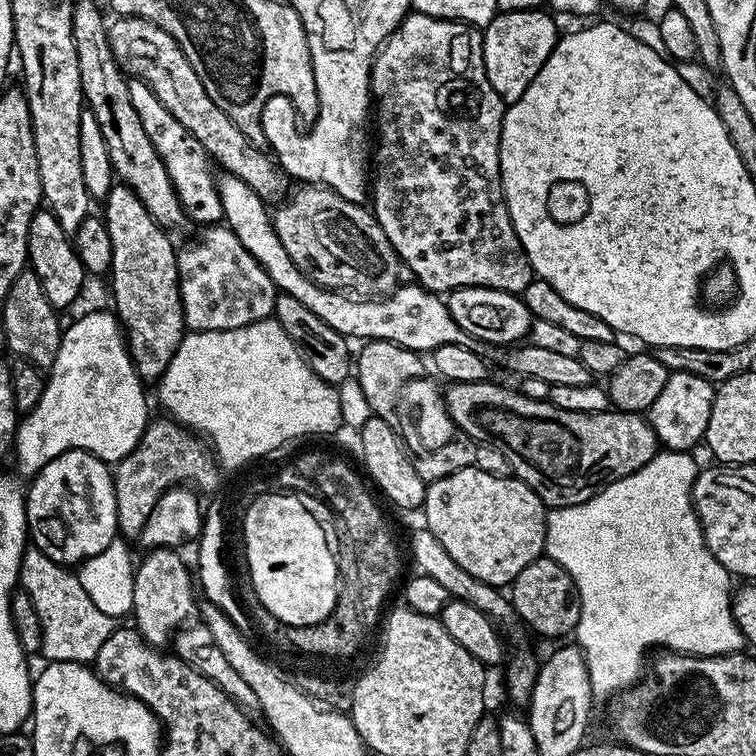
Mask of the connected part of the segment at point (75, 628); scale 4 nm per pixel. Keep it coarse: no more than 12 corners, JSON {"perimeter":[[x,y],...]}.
{"perimeter":[[35,546],[21,589],[43,628],[41,655],[95,661],[115,617]]}

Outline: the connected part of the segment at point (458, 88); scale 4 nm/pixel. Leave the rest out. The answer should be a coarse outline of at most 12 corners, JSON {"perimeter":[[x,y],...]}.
{"perimeter":[[484,37],[372,61],[370,208],[428,292],[522,294]]}

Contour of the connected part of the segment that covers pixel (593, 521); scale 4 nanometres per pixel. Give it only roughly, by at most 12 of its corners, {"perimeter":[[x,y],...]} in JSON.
{"perimeter":[[657,451],[554,508],[545,553],[580,595],[593,697],[655,644],[745,647],[692,505]]}

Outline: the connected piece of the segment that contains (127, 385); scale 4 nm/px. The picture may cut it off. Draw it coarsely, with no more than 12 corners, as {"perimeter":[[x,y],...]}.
{"perimeter":[[119,319],[63,329],[16,426],[25,478],[72,448],[115,465],[150,413]]}

